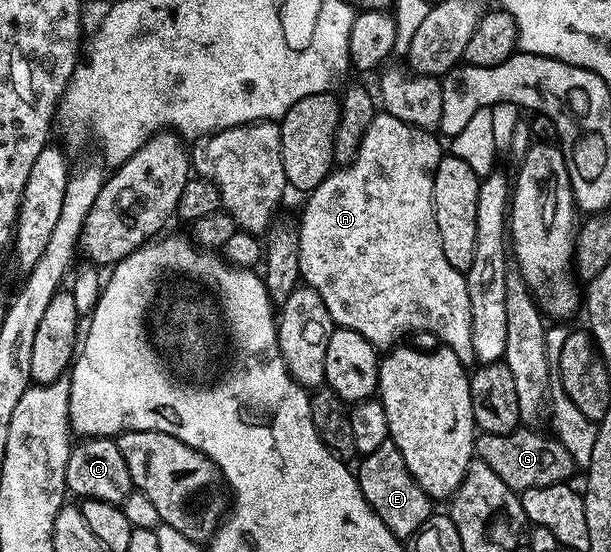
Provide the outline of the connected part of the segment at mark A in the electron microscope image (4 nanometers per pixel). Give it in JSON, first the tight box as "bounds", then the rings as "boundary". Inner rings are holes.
{"bounds":[299,111,474,367],"boundary":[[[384,111],[378,112],[371,119],[367,131],[357,148],[355,159],[350,165],[337,167],[330,172],[328,177],[308,194],[305,210],[299,216],[299,267],[301,268],[301,281],[310,285],[315,291],[319,291],[319,299],[327,307],[334,326],[359,331],[363,339],[370,341],[375,347],[389,347],[400,333],[409,333],[412,329],[422,329],[425,333],[434,333],[444,348],[455,351],[455,355],[467,367],[474,364],[473,348],[471,347],[471,299],[467,299],[467,283],[462,270],[451,267],[447,263],[447,255],[443,255],[443,247],[439,239],[439,227],[435,223],[435,211],[433,210],[433,176],[439,167],[443,156],[442,142],[427,129],[420,129],[414,125],[403,123],[403,119],[395,119],[395,115]]]}

